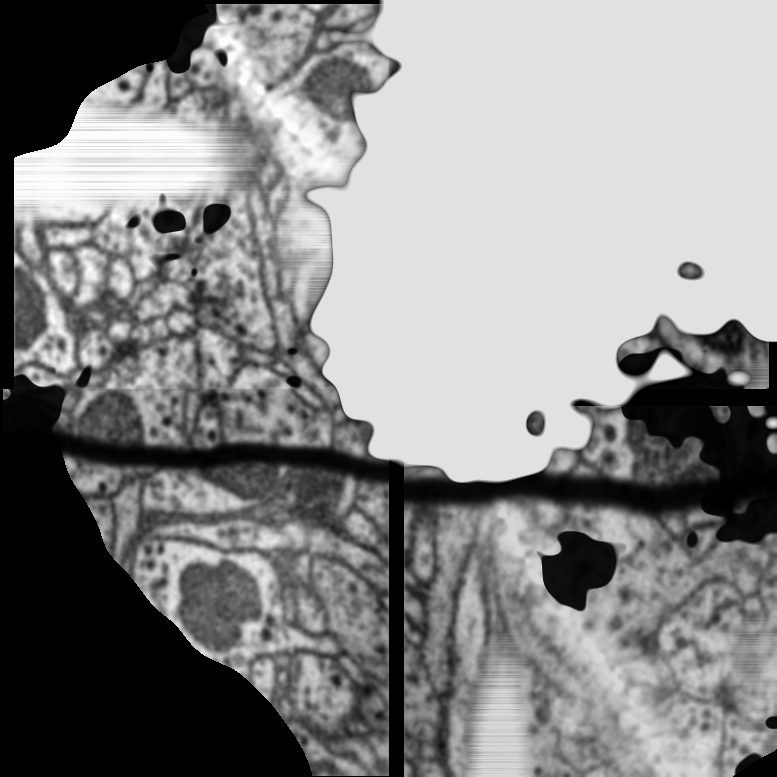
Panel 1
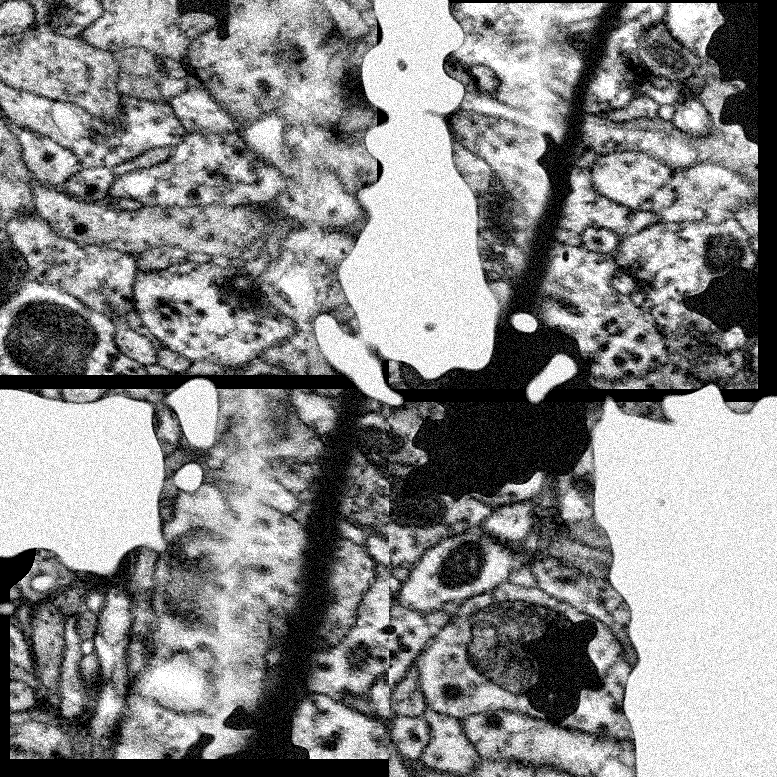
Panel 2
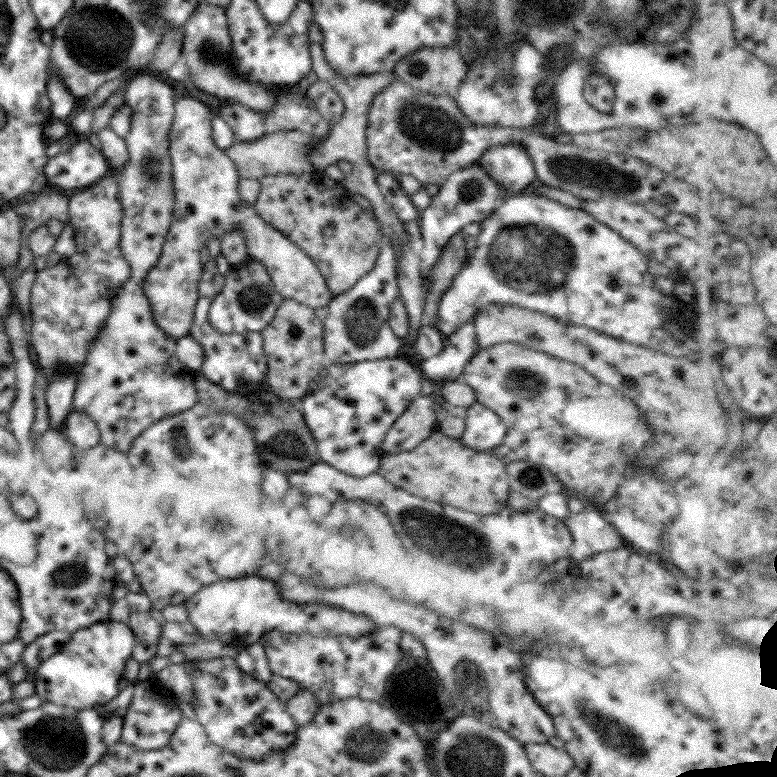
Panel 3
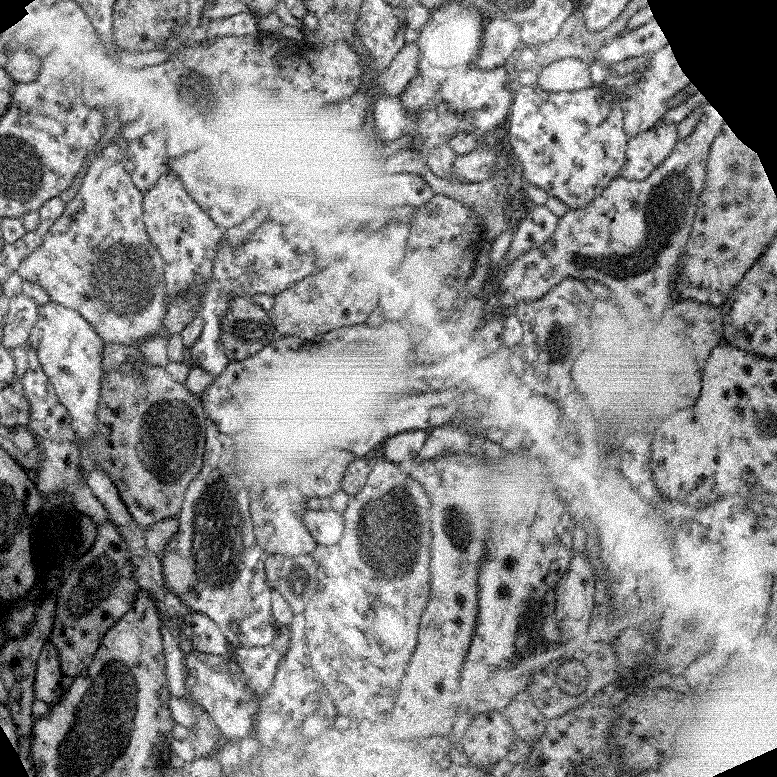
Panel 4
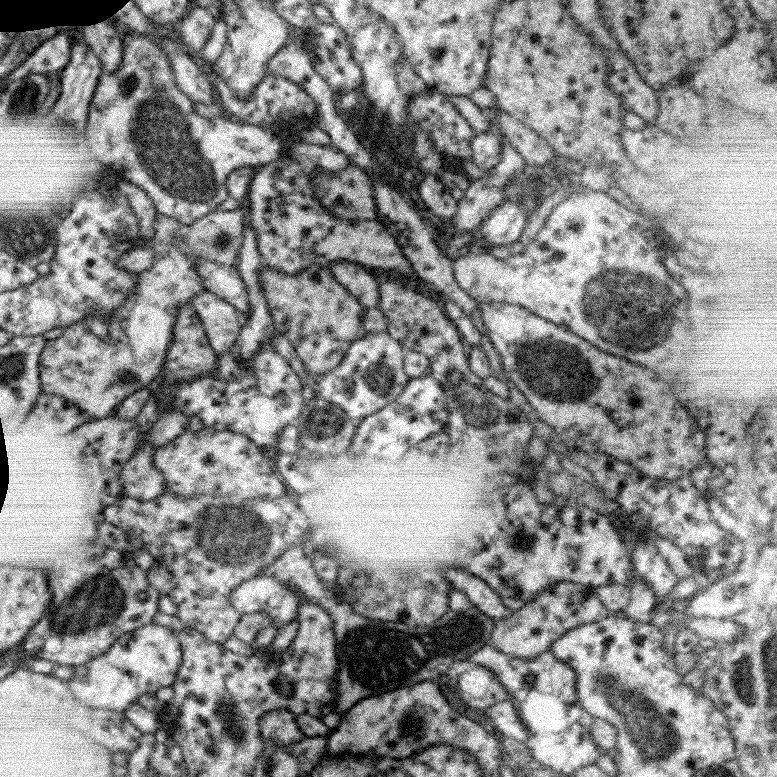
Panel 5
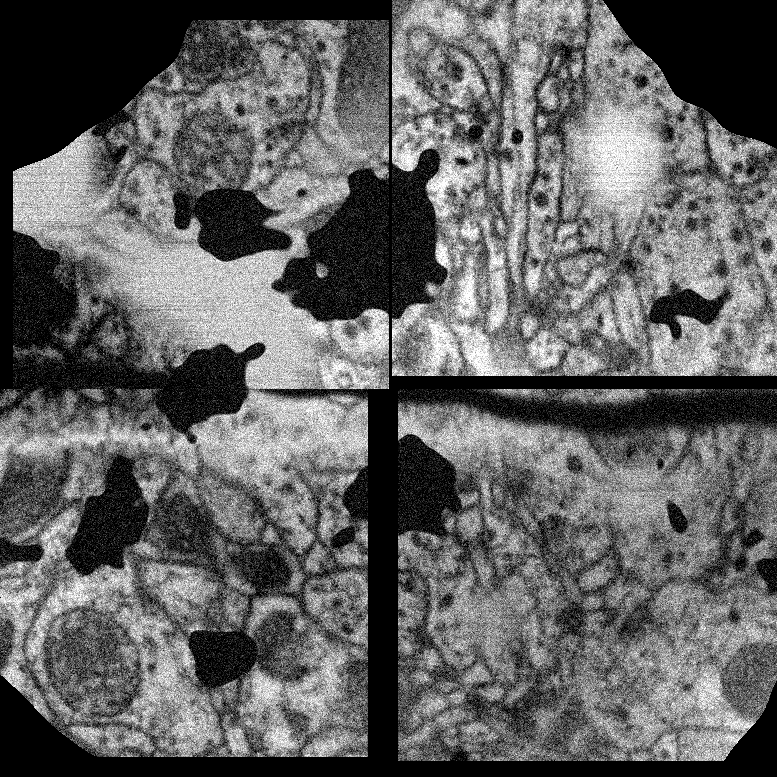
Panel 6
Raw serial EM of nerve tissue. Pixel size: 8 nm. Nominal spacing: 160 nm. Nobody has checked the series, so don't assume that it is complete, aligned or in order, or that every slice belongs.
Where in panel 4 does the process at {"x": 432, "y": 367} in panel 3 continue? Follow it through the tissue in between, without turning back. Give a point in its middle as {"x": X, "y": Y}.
{"x": 444, "y": 439}

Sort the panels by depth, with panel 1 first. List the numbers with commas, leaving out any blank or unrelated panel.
1, 2, 3, 4, 5, 6

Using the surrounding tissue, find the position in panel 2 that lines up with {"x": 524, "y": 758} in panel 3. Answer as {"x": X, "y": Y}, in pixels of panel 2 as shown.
{"x": 105, "y": 339}

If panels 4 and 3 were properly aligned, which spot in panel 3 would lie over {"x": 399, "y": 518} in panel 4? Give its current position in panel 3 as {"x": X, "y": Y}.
{"x": 517, "y": 365}

